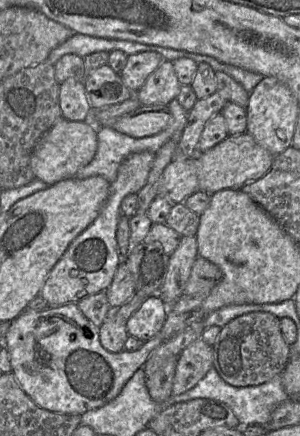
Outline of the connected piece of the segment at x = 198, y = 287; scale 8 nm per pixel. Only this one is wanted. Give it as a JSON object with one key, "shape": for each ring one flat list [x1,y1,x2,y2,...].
{"shape":[[198,257,192,266,182,296,206,296,221,278,222,272,217,265]]}

